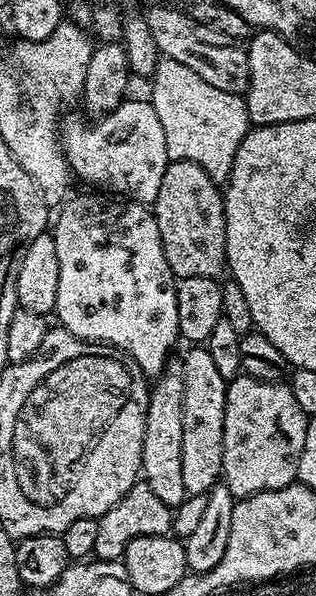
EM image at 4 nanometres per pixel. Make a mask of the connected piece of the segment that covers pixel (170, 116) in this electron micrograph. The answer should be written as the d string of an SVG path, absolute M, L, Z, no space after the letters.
M208 82L199 83L199 99L179 99L179 107L154 107L154 111L165 131L167 156L172 162L189 160L200 164L220 185L230 178L233 157L251 128L242 96L225 93Z

